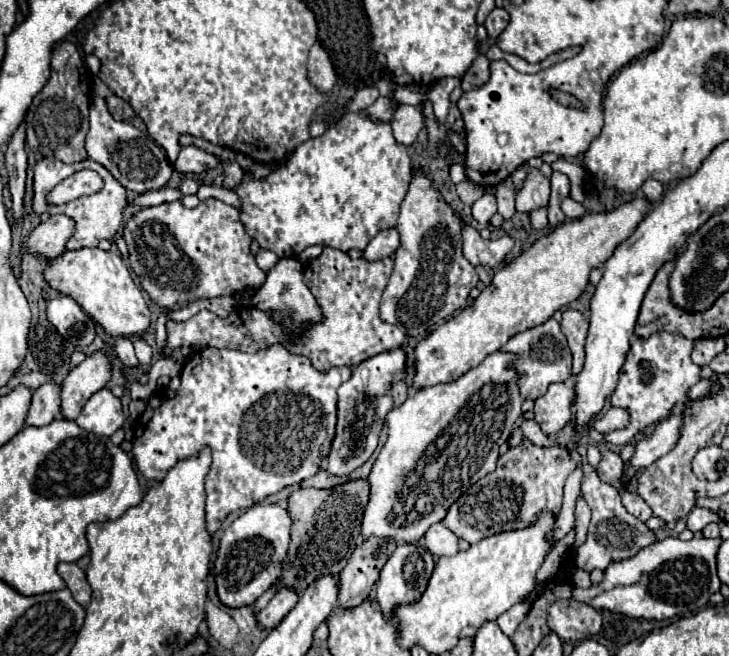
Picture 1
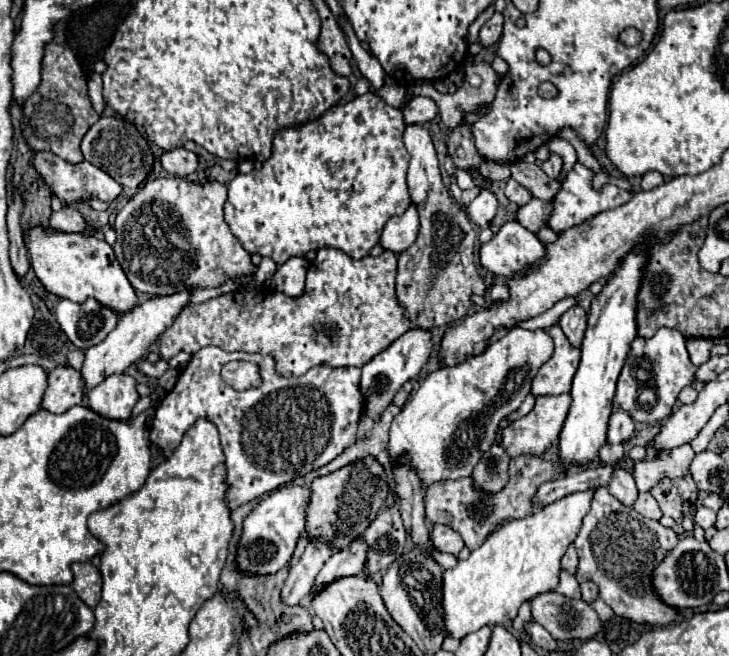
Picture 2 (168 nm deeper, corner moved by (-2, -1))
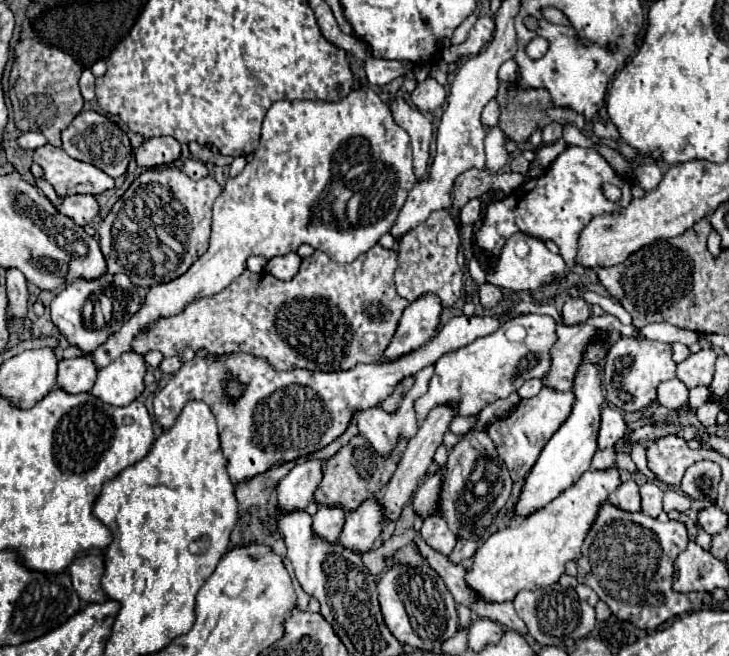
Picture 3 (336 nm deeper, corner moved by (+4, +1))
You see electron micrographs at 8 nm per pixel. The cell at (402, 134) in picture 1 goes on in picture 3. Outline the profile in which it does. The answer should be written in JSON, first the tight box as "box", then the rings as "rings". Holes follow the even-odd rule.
{"box":[412,78,446,112],"rings":[[[426,78],[424,82],[420,82],[414,92],[412,92],[412,104],[416,108],[420,108],[422,112],[426,110],[434,110],[438,106],[442,106],[442,102],[446,100],[446,90],[442,84],[438,84],[434,78]]]}

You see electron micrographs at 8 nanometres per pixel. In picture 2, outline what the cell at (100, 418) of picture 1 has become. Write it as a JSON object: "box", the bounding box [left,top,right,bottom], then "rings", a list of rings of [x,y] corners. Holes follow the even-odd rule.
{"box":[86,374,138,420],"rings":[[[128,374],[108,376],[86,396],[86,406],[108,420],[126,420],[138,402],[136,380]]]}

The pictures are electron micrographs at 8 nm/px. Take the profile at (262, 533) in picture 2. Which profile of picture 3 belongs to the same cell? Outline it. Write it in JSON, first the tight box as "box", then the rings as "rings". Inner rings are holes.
{"box":[276,458,322,510],"rings":[[[306,458],[298,462],[276,486],[276,506],[284,506],[284,510],[302,510],[314,498],[314,490],[322,480],[322,460]]]}

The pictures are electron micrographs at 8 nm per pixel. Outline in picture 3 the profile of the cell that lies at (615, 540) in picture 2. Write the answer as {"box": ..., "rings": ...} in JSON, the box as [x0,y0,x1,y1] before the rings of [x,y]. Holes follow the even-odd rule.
{"box":[576,502,712,632],"rings":[[[606,502],[600,508],[600,514],[598,514],[592,530],[588,532],[584,546],[582,546],[582,556],[576,562],[578,564],[578,582],[590,586],[598,594],[598,598],[610,606],[614,616],[618,616],[620,620],[632,622],[634,626],[638,626],[642,630],[652,632],[666,620],[680,616],[680,614],[700,610],[704,604],[710,604],[710,600],[712,600],[712,596],[708,592],[680,594],[680,592],[672,590],[674,562],[676,562],[678,554],[686,550],[686,544],[688,544],[688,532],[686,532],[684,524],[674,522],[674,520],[660,522],[658,518],[650,518],[642,512],[634,512],[634,514],[624,512],[616,506],[612,506],[610,502]]]}

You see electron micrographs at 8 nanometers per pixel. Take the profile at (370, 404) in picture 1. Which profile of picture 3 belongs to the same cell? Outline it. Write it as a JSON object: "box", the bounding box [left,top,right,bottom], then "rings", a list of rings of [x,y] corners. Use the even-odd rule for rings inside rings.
{"box":[384,292,442,360],"rings":[[[432,292],[410,302],[402,314],[398,330],[390,346],[386,348],[384,356],[388,360],[396,360],[402,354],[408,354],[424,346],[424,342],[428,342],[428,338],[436,334],[436,328],[440,324],[440,314],[442,314],[442,300]]]}

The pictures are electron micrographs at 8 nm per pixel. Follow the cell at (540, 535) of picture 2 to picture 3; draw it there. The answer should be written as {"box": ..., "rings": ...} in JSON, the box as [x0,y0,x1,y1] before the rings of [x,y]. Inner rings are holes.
{"box":[466,466,620,602],"rings":[[[616,466],[606,470],[588,470],[572,488],[552,500],[544,510],[494,532],[474,554],[472,570],[466,574],[468,586],[490,602],[508,602],[520,590],[538,590],[556,584],[564,574],[566,562],[580,558],[582,542],[592,528],[600,506],[608,502],[608,494],[620,484],[620,470]]]}

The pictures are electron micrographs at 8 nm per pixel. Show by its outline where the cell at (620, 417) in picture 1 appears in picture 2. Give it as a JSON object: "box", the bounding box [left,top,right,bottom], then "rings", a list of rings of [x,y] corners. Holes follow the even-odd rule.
{"box":[608,408,634,444],"rings":[[[616,408],[608,422],[608,442],[620,444],[626,442],[634,434],[634,420],[622,408]]]}

